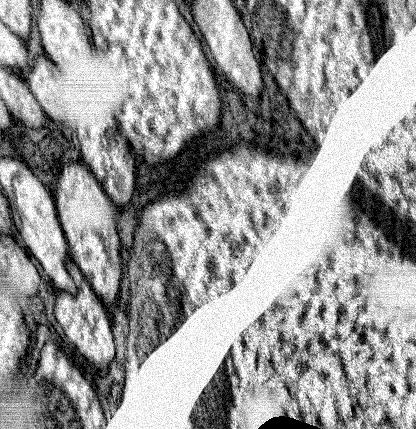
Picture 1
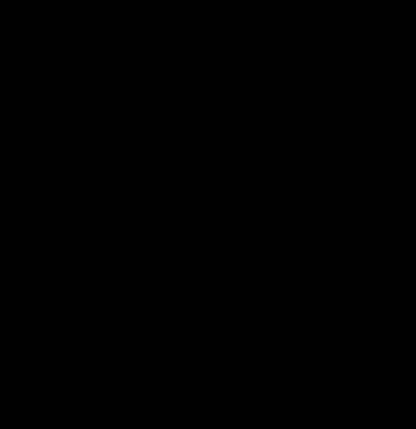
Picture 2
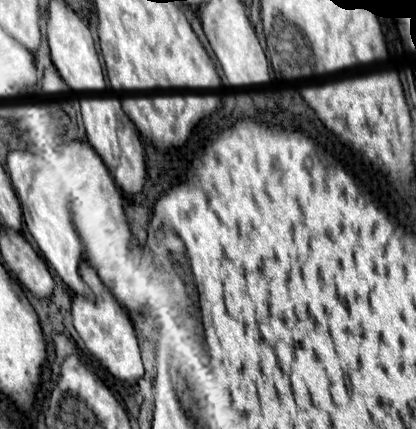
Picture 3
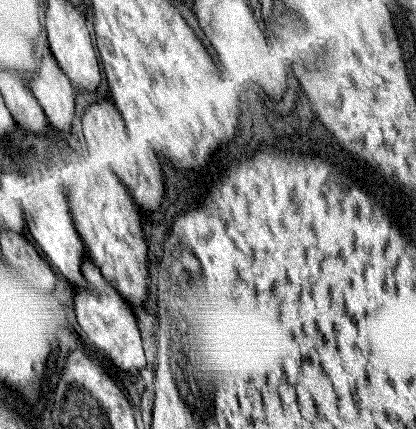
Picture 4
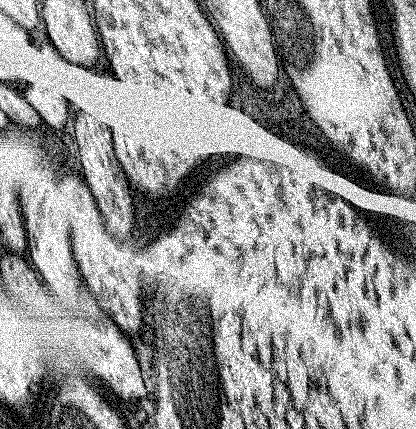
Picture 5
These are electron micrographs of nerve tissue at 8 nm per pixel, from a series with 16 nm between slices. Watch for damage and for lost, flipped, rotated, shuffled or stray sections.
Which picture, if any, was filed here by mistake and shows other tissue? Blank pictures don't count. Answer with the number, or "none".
none

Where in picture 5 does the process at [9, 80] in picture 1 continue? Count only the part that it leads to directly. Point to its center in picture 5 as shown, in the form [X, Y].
[22, 113]

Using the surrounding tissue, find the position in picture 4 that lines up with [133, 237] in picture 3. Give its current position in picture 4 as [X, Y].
[150, 253]

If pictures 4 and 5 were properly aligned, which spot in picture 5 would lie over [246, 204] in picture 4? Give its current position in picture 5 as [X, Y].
[227, 208]

